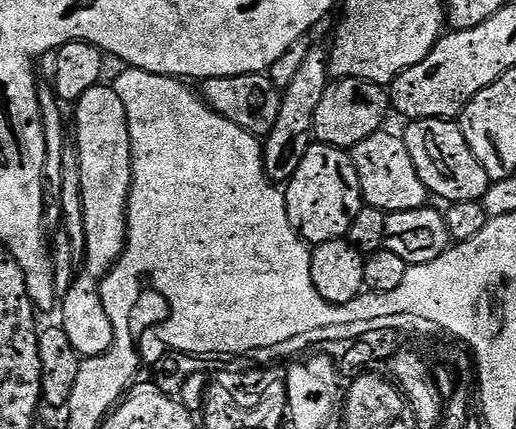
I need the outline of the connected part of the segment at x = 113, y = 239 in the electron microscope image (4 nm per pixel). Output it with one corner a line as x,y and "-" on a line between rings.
113,86
88,89
73,104
72,139
78,145
80,177
84,197
84,241
86,254
80,263
70,292
60,299
60,326
68,333
72,349
83,359
100,357
114,343
112,323
101,301
99,284
122,255
126,245
126,206
130,204
132,153
128,133
128,113

